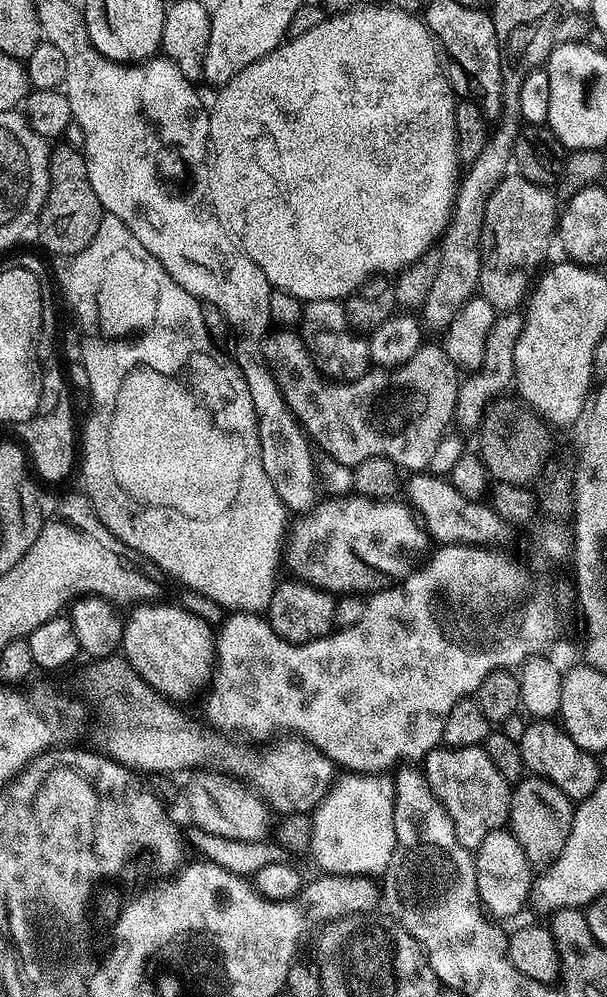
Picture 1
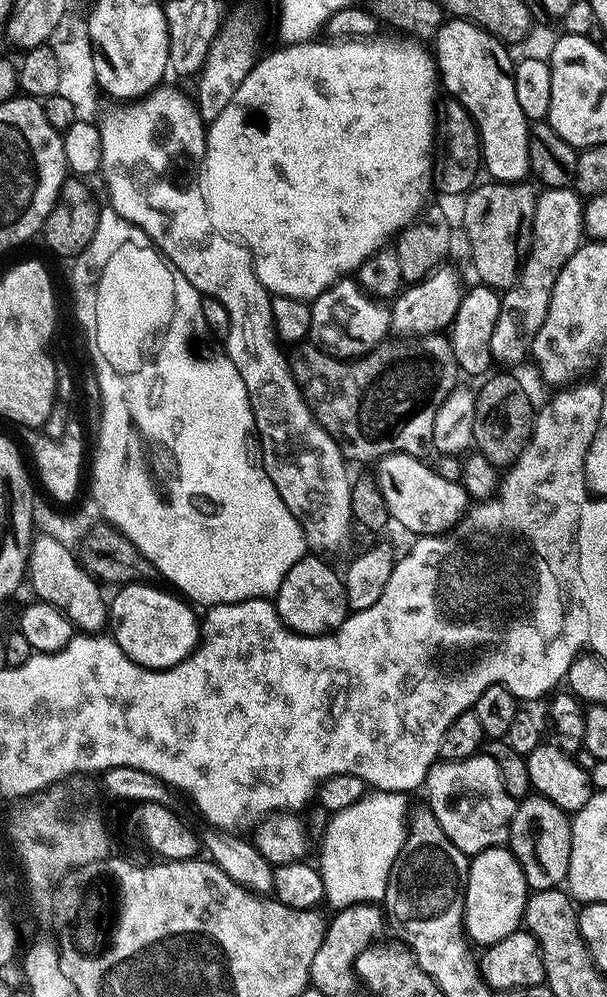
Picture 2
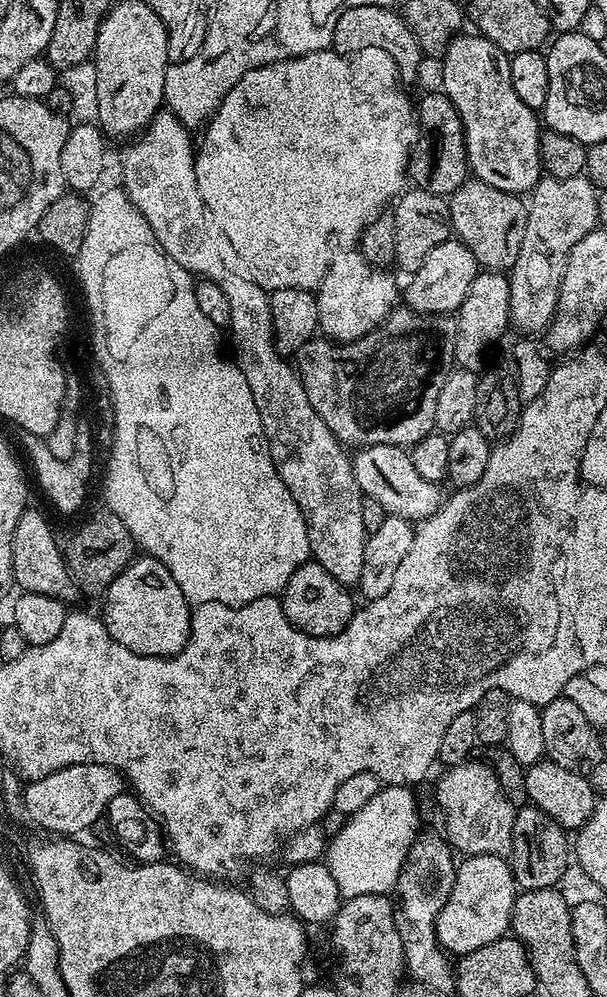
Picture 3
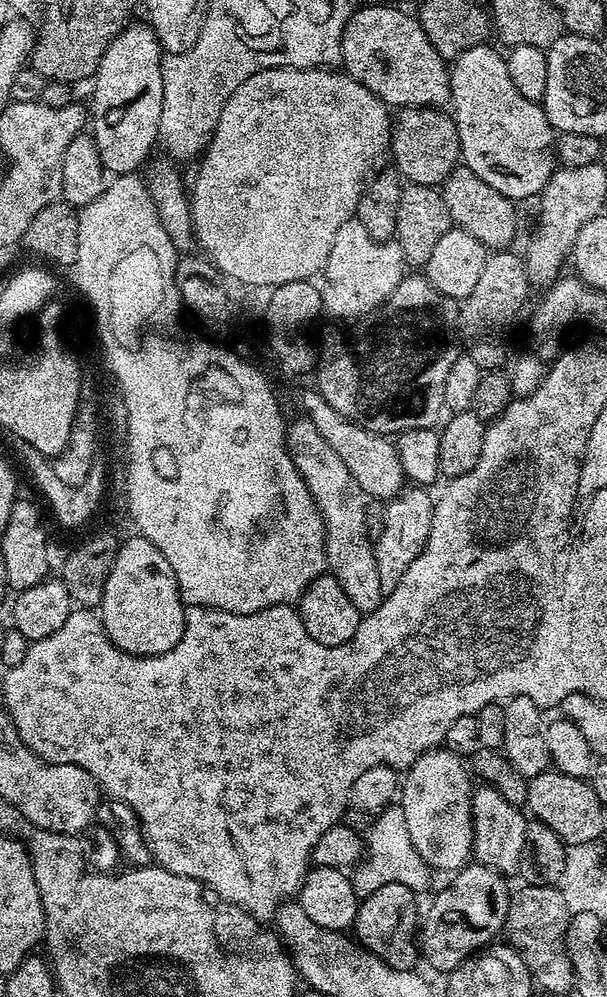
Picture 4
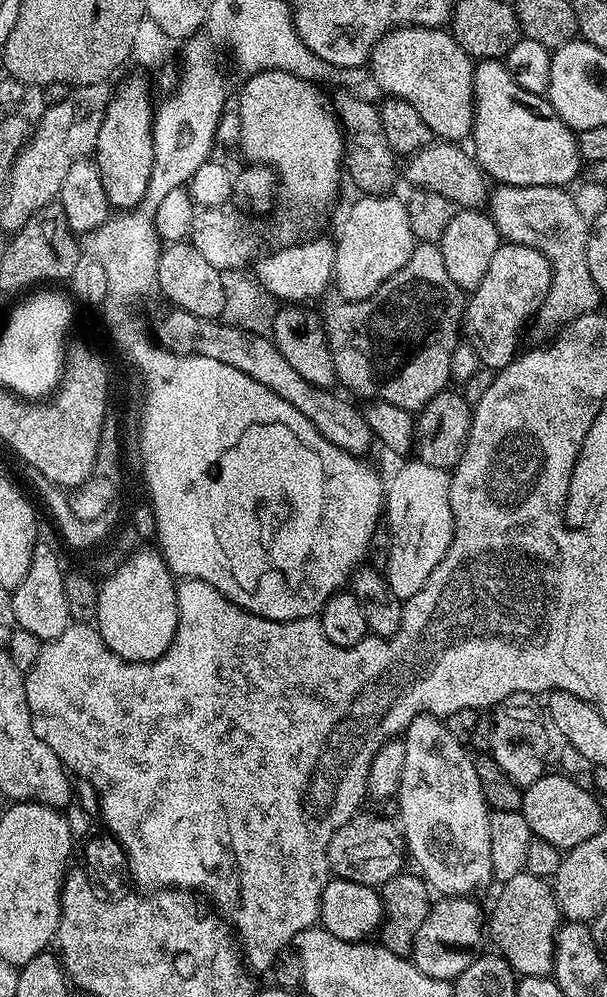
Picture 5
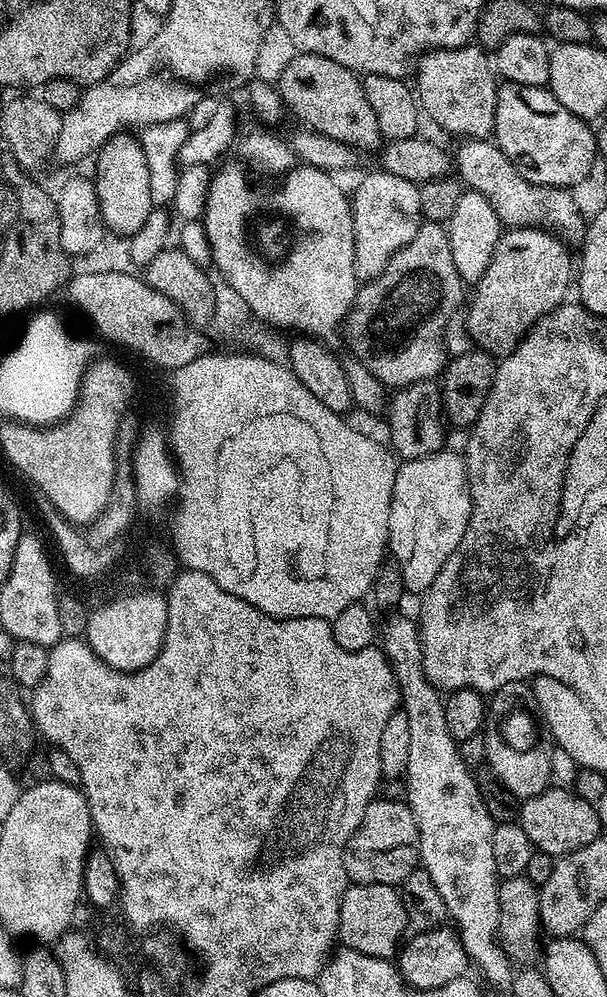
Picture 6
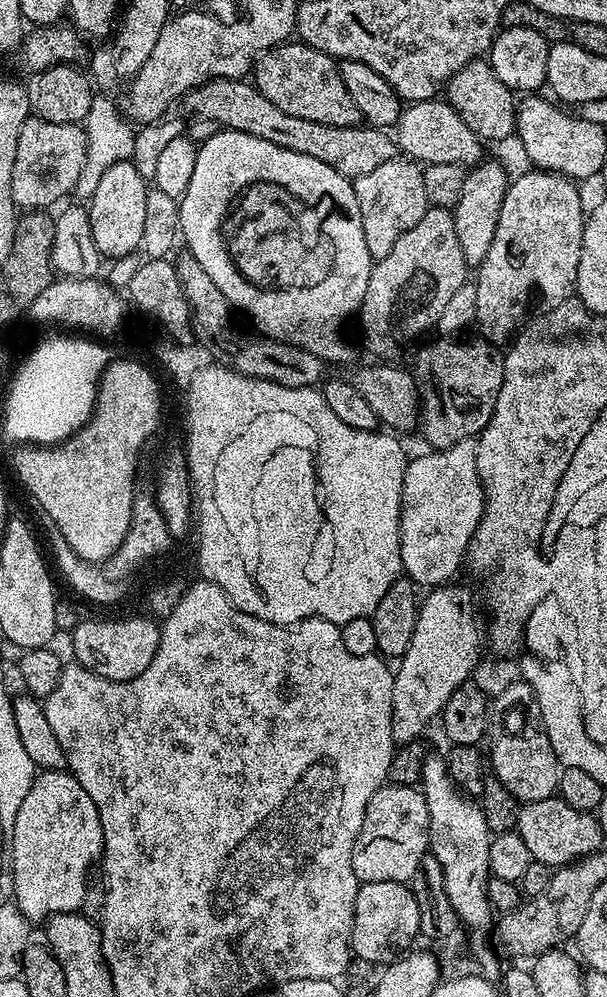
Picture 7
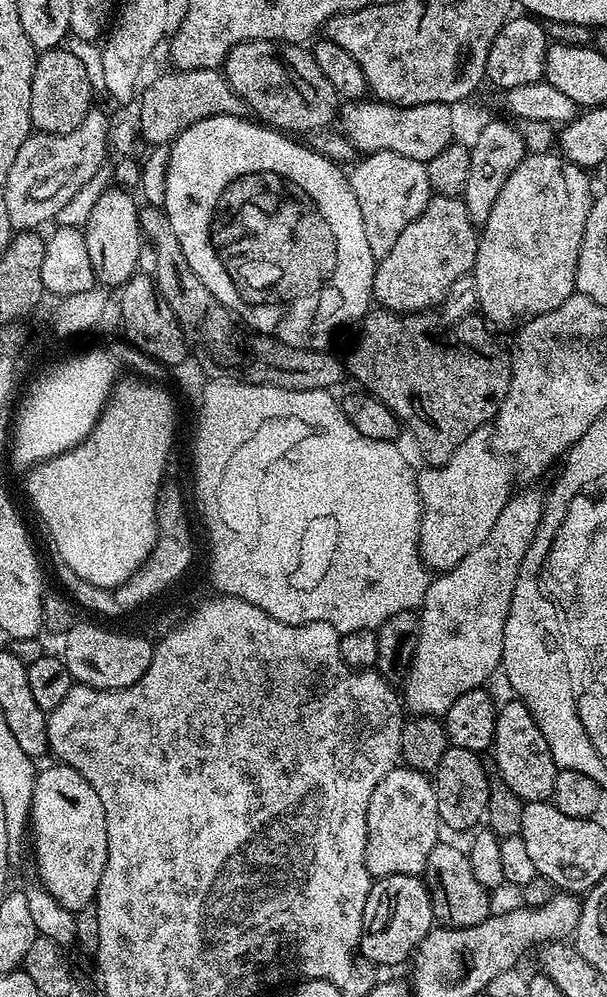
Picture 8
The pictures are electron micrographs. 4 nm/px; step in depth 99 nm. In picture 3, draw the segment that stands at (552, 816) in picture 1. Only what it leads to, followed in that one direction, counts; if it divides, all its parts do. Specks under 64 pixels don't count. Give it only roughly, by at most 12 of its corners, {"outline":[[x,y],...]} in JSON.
{"outline":[[535,806],[517,807],[510,863],[521,889],[555,888],[569,833]]}

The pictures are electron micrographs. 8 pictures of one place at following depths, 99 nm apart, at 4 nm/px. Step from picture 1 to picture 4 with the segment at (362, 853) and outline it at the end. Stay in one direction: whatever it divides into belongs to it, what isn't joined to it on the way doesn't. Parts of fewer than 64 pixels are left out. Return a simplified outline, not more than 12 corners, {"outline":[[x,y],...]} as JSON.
{"outline":[[403,807],[366,832],[350,876],[366,897],[398,882],[423,894],[433,873],[414,850]]}

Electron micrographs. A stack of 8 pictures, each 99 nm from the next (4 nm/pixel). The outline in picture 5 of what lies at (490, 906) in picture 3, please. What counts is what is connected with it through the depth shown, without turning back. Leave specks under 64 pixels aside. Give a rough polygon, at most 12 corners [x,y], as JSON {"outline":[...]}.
{"outline":[[467,896],[437,899],[410,959],[427,977],[455,981],[486,932]]}

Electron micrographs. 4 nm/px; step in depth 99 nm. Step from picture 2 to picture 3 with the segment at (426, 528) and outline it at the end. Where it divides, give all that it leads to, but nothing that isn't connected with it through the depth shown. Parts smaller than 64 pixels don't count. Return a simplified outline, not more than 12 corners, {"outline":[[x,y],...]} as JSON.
{"outline":[[398,446],[351,457],[367,499],[387,515],[428,520],[446,499]]}

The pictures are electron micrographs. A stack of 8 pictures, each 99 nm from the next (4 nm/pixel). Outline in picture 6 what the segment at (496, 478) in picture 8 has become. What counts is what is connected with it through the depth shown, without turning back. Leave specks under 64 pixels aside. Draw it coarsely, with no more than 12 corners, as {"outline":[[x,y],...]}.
{"outline":[[441,450],[396,469],[388,547],[428,591],[470,522],[468,468]]}

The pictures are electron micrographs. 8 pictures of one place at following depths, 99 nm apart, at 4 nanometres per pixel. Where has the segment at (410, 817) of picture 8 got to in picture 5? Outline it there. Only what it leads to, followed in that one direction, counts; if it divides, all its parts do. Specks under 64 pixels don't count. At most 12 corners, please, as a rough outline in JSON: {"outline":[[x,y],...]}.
{"outline":[[357,814],[330,838],[337,880],[383,886],[406,864],[395,819]]}

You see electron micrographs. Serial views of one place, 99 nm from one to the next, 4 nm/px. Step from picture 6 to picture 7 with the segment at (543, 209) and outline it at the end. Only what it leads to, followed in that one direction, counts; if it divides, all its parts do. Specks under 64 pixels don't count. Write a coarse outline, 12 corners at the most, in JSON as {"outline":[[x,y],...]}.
{"outline":[[447,99],[409,103],[394,126],[421,165],[481,163],[481,141]]}

